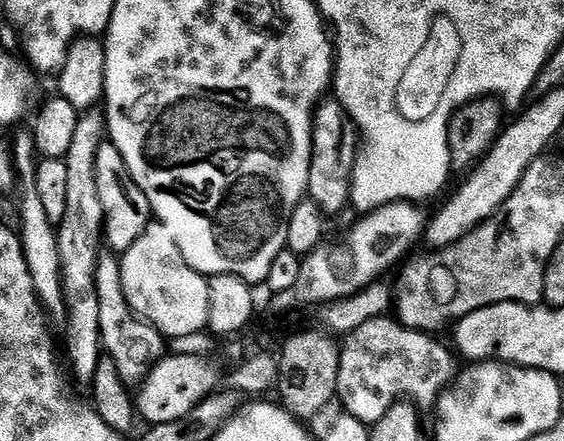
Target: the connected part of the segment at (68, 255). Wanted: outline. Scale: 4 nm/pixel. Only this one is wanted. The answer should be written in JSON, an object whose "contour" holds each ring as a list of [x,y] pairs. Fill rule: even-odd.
{"contour":[[[89,111],[78,116],[75,135],[71,138],[71,147],[64,157],[67,163],[67,211],[56,226],[57,246],[61,260],[61,282],[65,296],[65,349],[69,352],[69,365],[73,368],[73,377],[85,387],[92,386],[96,368],[103,358],[99,323],[99,297],[96,295],[96,267],[98,257],[103,253],[103,216],[101,192],[97,190],[97,153],[107,141],[107,121],[97,111]]]}

